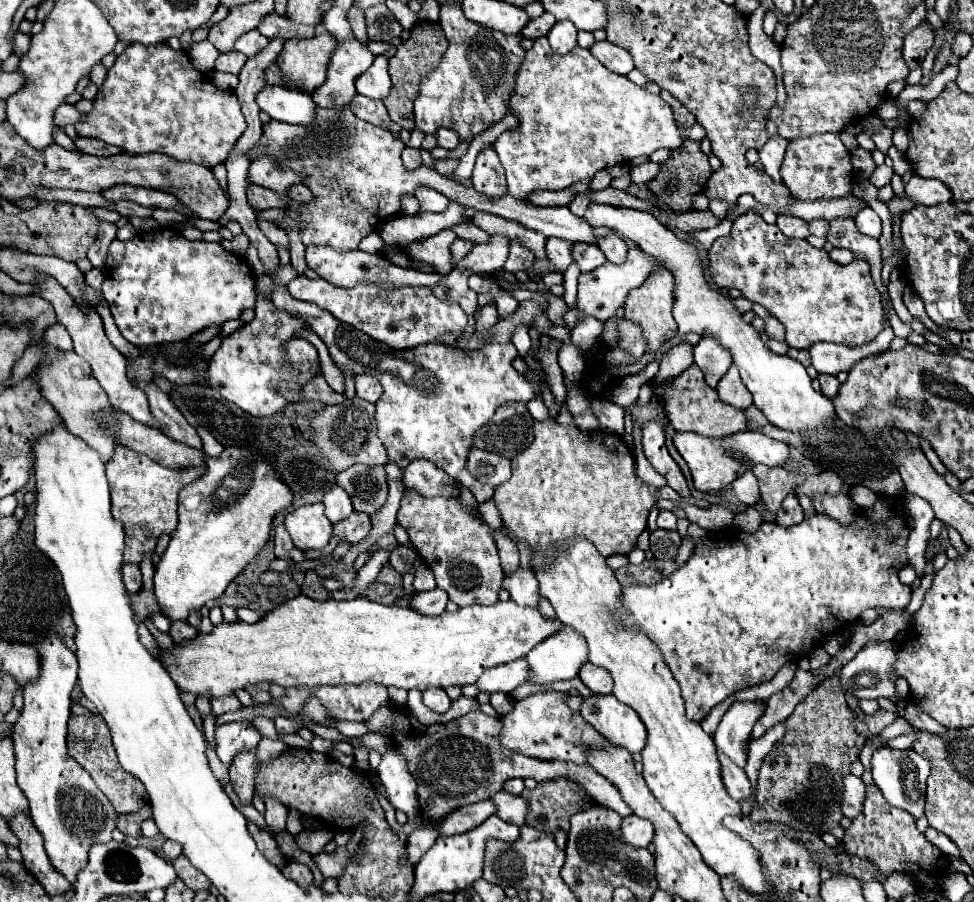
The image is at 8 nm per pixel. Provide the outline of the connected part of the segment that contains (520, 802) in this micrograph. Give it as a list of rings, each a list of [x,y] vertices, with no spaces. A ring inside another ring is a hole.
[[[495,792],[491,796],[491,802],[495,806],[495,816],[499,816],[505,822],[523,826],[525,824],[525,814],[527,814],[527,802],[521,796],[513,796],[509,792]]]

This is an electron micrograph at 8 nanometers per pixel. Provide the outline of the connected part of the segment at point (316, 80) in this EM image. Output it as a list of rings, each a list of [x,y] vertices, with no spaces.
[[[317,24],[313,38],[301,42],[289,40],[277,58],[283,80],[291,88],[313,92],[325,82],[327,64],[335,48],[335,38],[329,36],[329,32],[321,24]]]

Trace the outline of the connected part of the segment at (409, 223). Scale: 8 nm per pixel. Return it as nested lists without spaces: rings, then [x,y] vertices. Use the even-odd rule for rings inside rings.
[[[451,202],[449,208],[441,214],[425,212],[425,214],[415,214],[415,216],[407,216],[407,214],[391,216],[379,230],[379,236],[387,244],[417,242],[421,238],[435,236],[437,232],[451,228],[453,224],[459,224],[459,222],[465,222],[463,206]]]

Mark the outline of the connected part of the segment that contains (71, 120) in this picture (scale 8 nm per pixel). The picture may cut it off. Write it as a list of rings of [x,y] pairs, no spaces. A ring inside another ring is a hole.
[[[63,104],[61,108],[57,108],[57,112],[53,116],[53,122],[59,128],[63,128],[67,124],[77,124],[79,120],[83,120],[83,114],[75,106],[71,106],[71,104]]]

